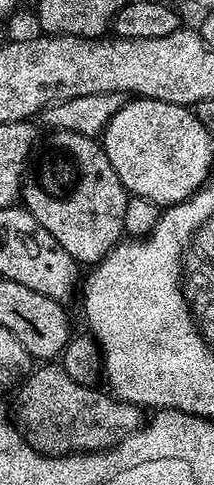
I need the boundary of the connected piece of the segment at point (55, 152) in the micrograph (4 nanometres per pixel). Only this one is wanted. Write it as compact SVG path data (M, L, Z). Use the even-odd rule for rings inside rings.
M58 130L48 133L45 139L43 136L28 156L20 194L23 206L47 229L50 237L54 237L54 241L58 241L58 245L81 265L99 263L121 242L125 234L123 217L130 192L122 185L118 173L114 173L114 165L110 165L103 146L96 139Z

